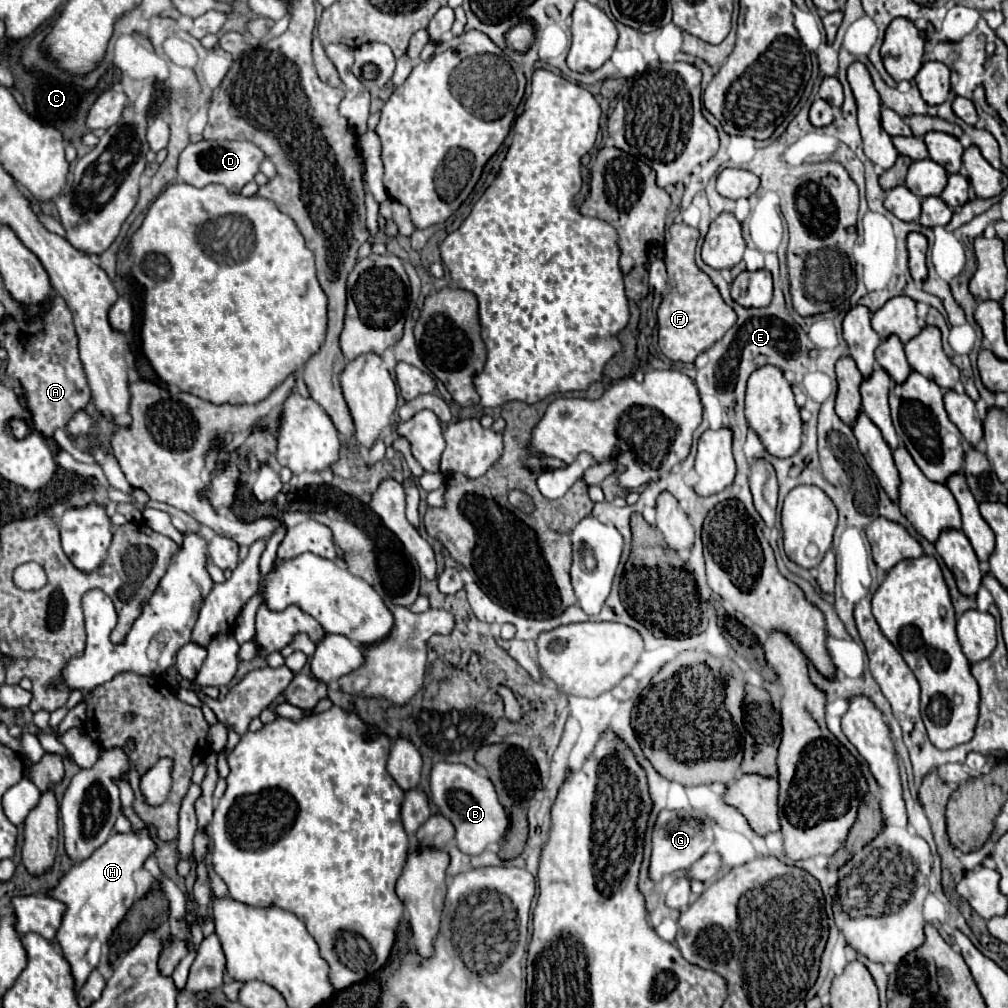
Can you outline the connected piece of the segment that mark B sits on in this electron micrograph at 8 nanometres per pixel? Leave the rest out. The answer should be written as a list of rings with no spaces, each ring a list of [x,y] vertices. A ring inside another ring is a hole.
[[[439,761],[431,767],[429,799],[443,817],[449,817],[455,827],[457,847],[467,855],[483,853],[489,843],[497,843],[507,831],[509,821],[497,799],[493,783],[489,781],[489,777],[469,769],[463,763]]]

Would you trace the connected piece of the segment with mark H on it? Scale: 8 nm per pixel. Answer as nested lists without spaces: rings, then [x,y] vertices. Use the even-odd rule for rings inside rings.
[[[147,831],[113,833],[85,863],[77,863],[65,873],[55,887],[47,891],[47,897],[57,899],[65,905],[61,927],[55,935],[55,947],[61,949],[63,957],[71,967],[75,991],[83,987],[89,973],[99,965],[101,947],[109,941],[117,925],[123,921],[127,911],[135,903],[135,881],[133,873],[143,867],[143,861],[153,853],[155,845]]]

